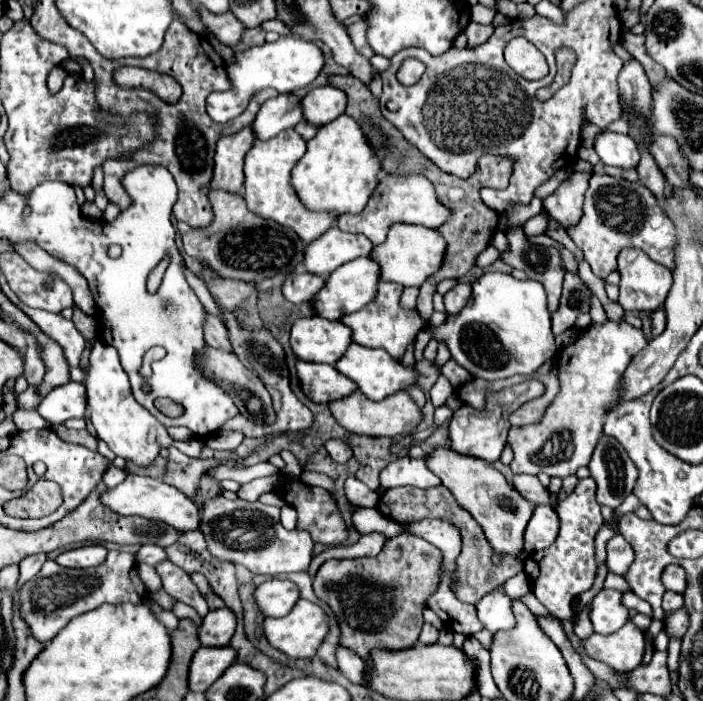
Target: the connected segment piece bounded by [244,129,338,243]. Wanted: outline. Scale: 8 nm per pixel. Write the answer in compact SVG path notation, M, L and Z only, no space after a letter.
M286 129L278 137L272 137L268 141L256 141L250 153L246 155L246 165L244 165L244 199L248 203L248 209L254 213L260 213L262 217L268 217L280 225L288 225L290 229L296 229L300 237L310 243L322 233L326 233L332 225L332 221L338 217L334 211L310 211L302 205L298 199L292 183L290 183L290 171L298 163L298 159L306 153L306 141L294 131Z

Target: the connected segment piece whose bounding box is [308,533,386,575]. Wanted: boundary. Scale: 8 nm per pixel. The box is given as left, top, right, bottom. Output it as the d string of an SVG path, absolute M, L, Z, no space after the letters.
M368 533L368 535L362 535L356 545L350 545L350 547L344 547L344 545L342 547L330 547L330 549L326 549L324 553L320 553L320 555L316 555L312 559L312 565L310 565L308 573L314 575L320 569L320 565L324 561L332 559L332 557L366 557L366 555L378 555L380 549L384 547L384 543L386 543L386 537L382 533Z

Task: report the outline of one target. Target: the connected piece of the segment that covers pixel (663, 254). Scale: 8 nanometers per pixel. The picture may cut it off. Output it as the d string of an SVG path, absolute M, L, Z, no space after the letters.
M594 173L584 197L584 215L580 223L568 233L576 247L584 253L584 259L590 263L592 273L600 279L606 279L612 271L616 271L616 257L624 247L638 247L646 251L650 259L662 263L670 271L674 269L674 223L660 211L656 197L652 197L652 193L648 193L648 189L644 189L644 185L640 183Z

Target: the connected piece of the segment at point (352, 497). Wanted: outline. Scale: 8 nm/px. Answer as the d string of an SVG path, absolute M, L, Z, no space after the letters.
M354 476L346 479L344 489L347 499L360 508L374 508L380 500L378 491L370 490L367 485Z

